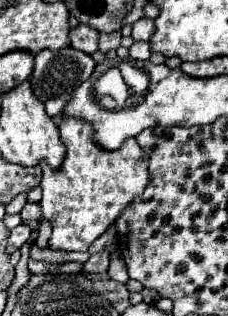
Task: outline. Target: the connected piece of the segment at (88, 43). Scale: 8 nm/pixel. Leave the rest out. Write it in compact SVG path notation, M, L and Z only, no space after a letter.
M78 25L70 29L70 45L92 55L98 49L98 31L90 25Z

